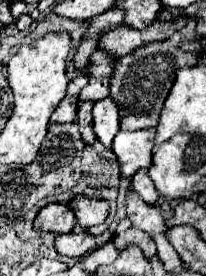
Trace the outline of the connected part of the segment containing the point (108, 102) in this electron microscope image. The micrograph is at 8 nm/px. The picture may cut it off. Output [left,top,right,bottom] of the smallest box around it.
[92,98,120,148]

